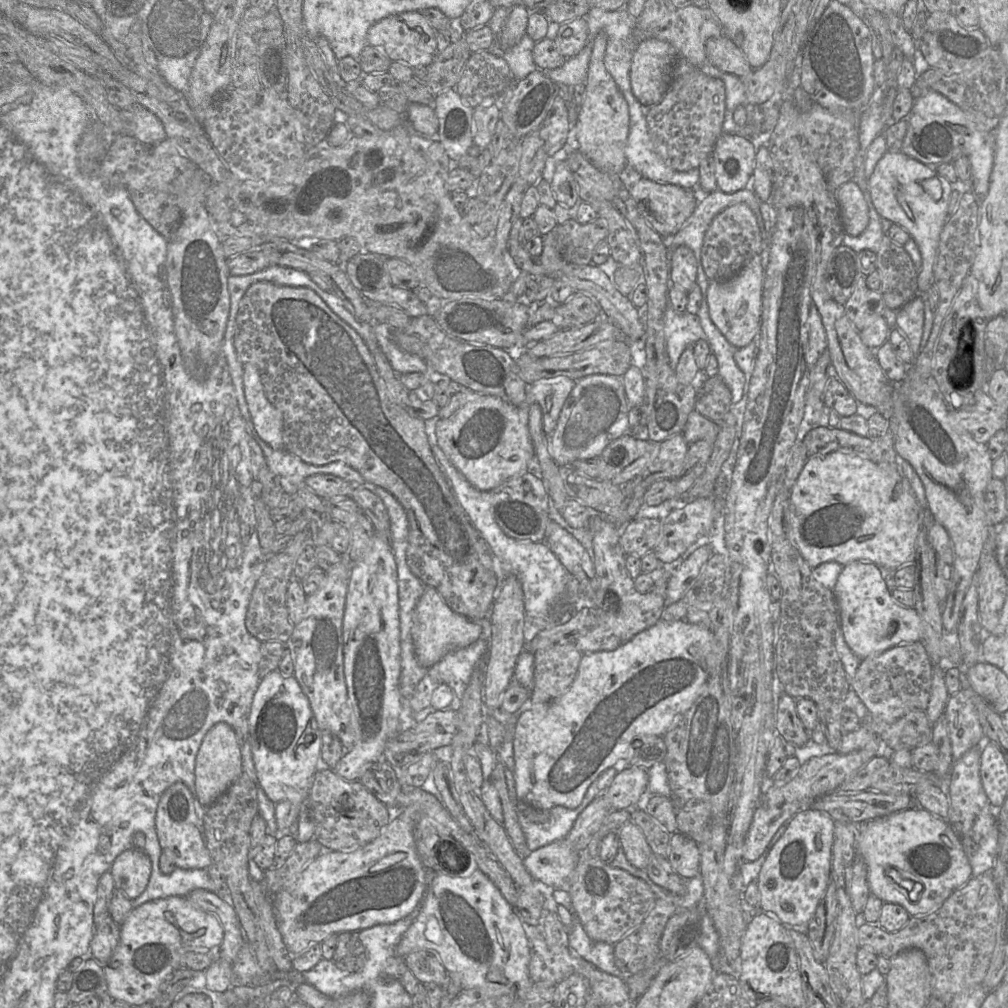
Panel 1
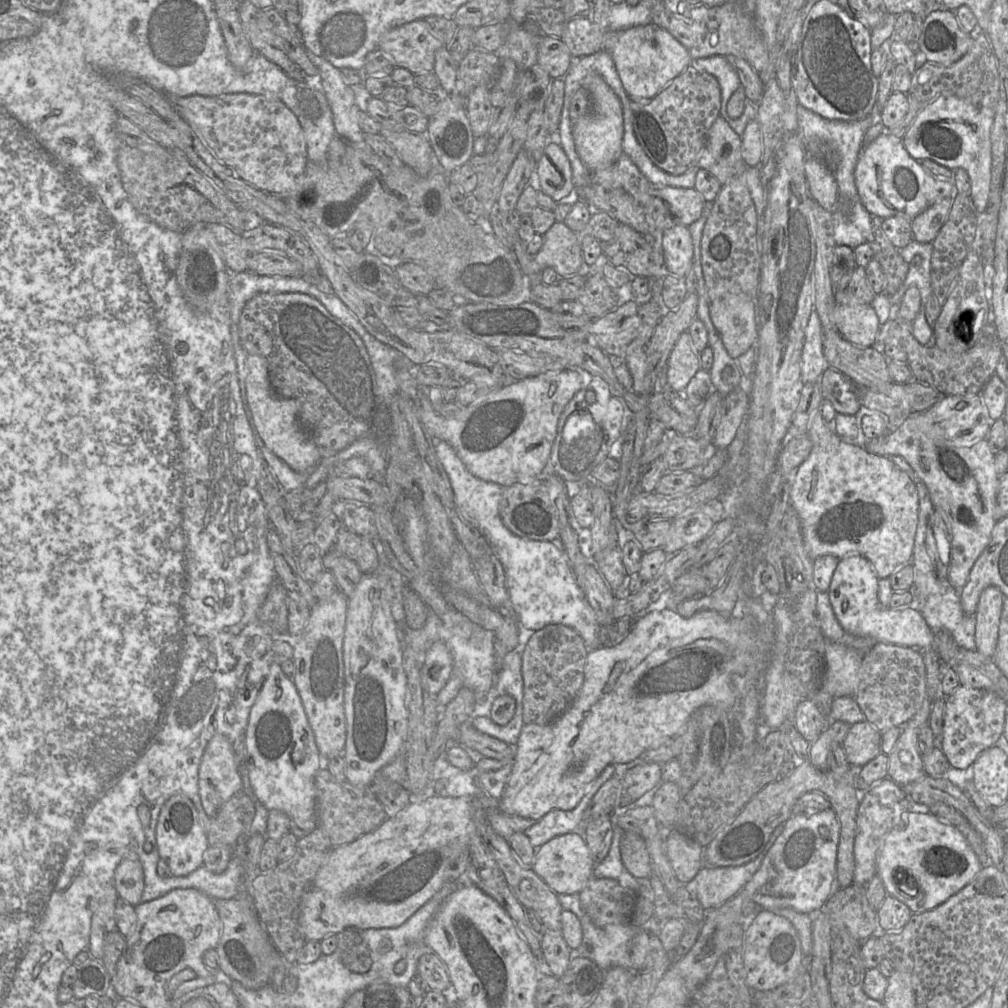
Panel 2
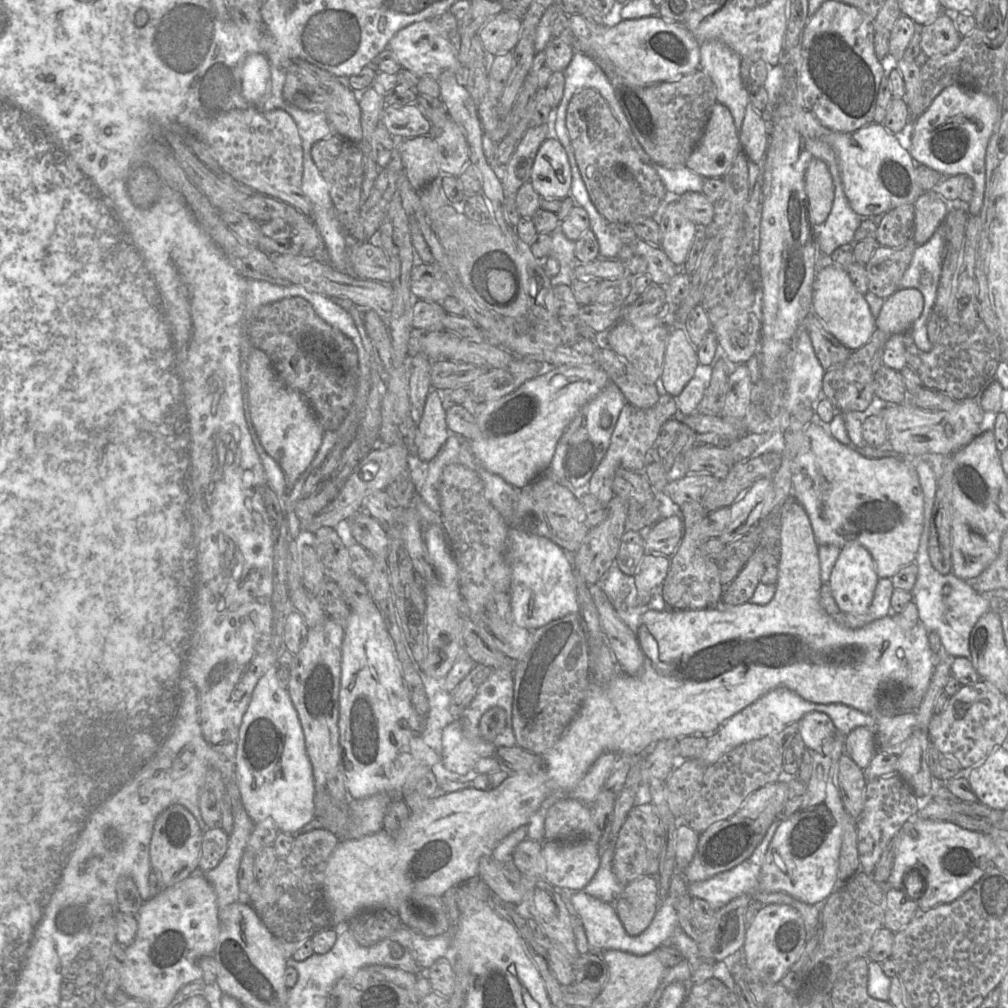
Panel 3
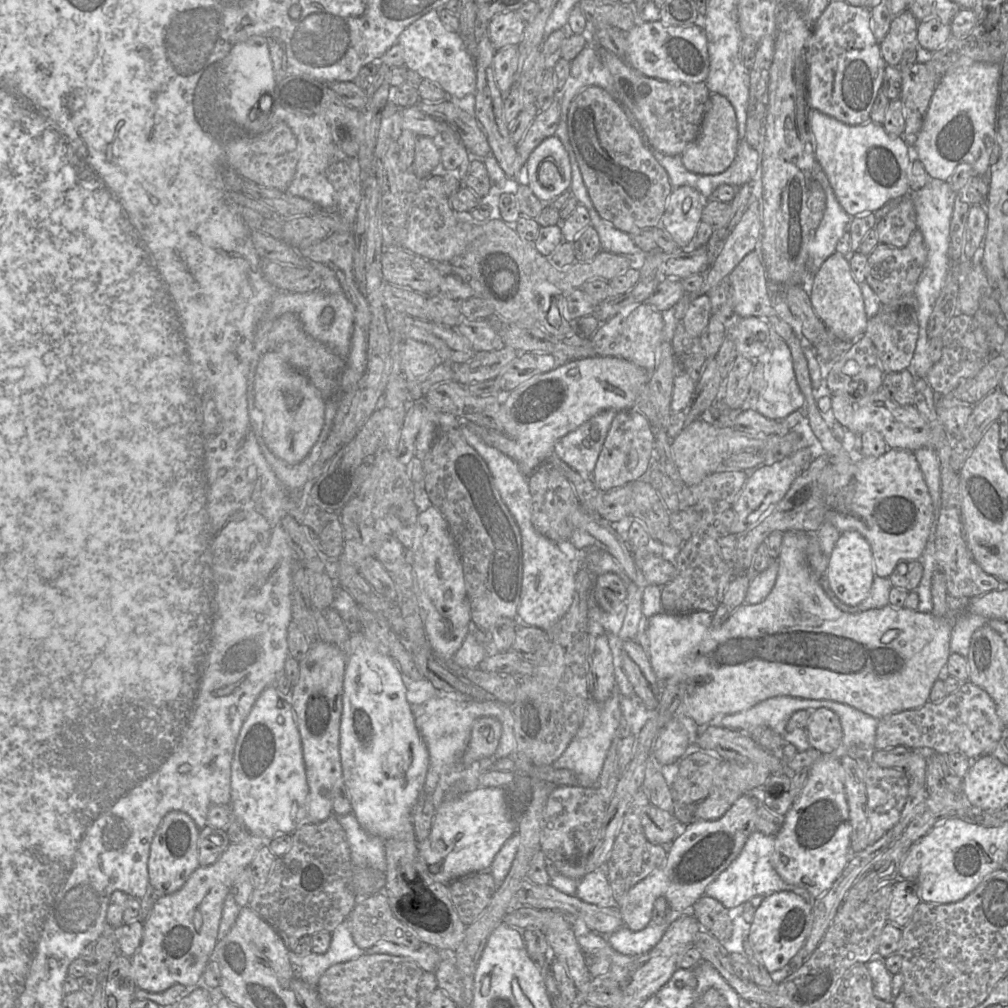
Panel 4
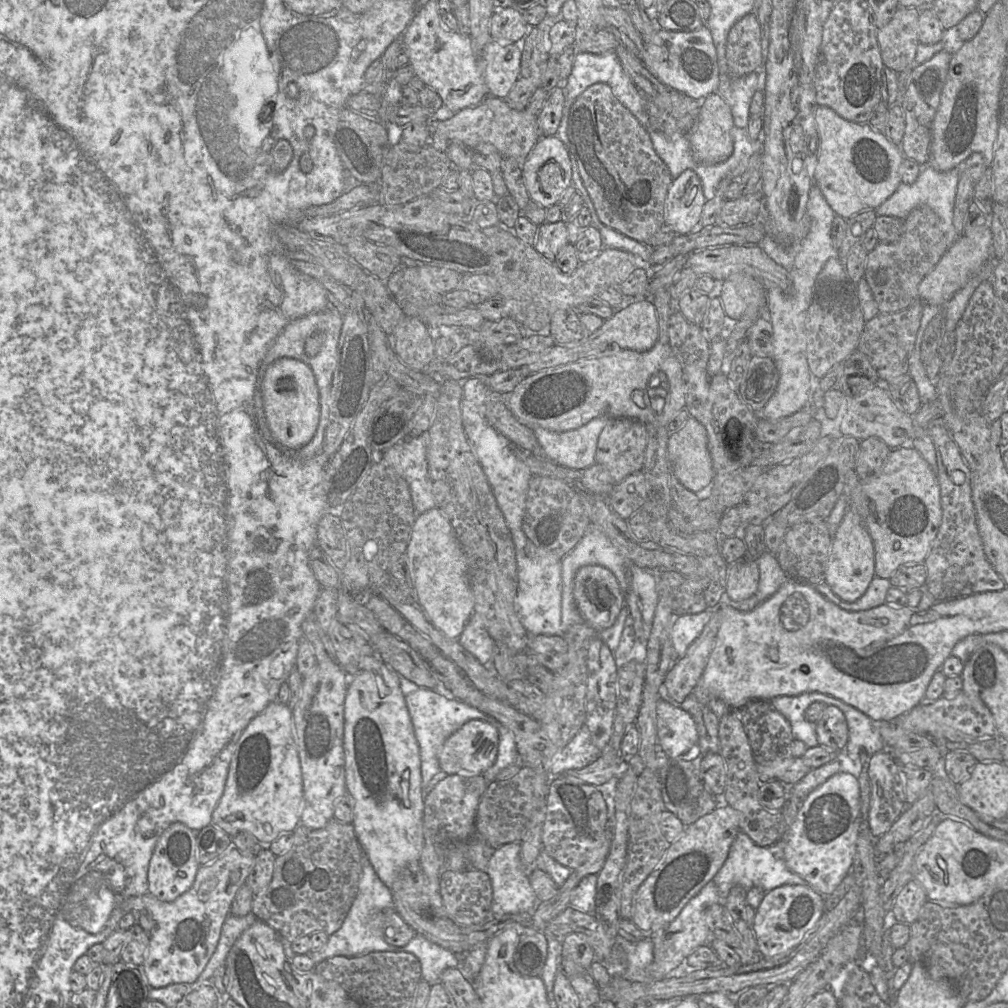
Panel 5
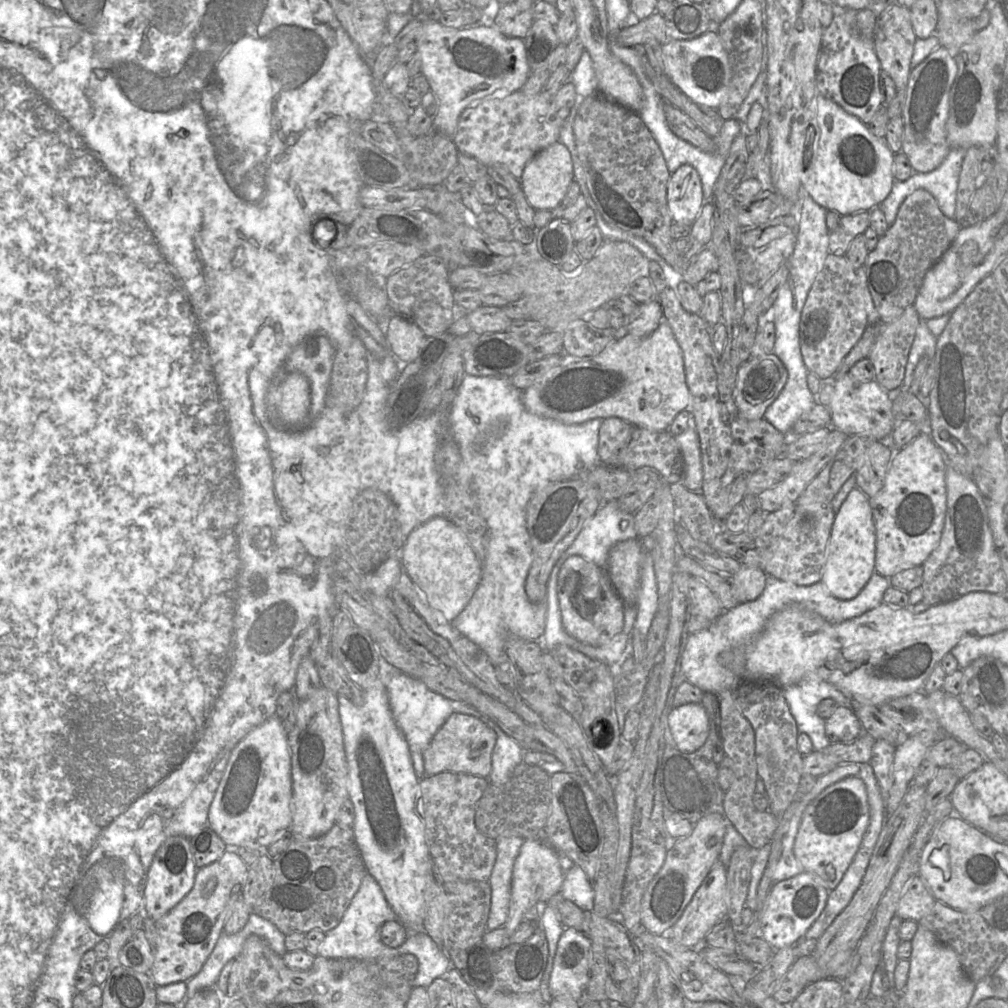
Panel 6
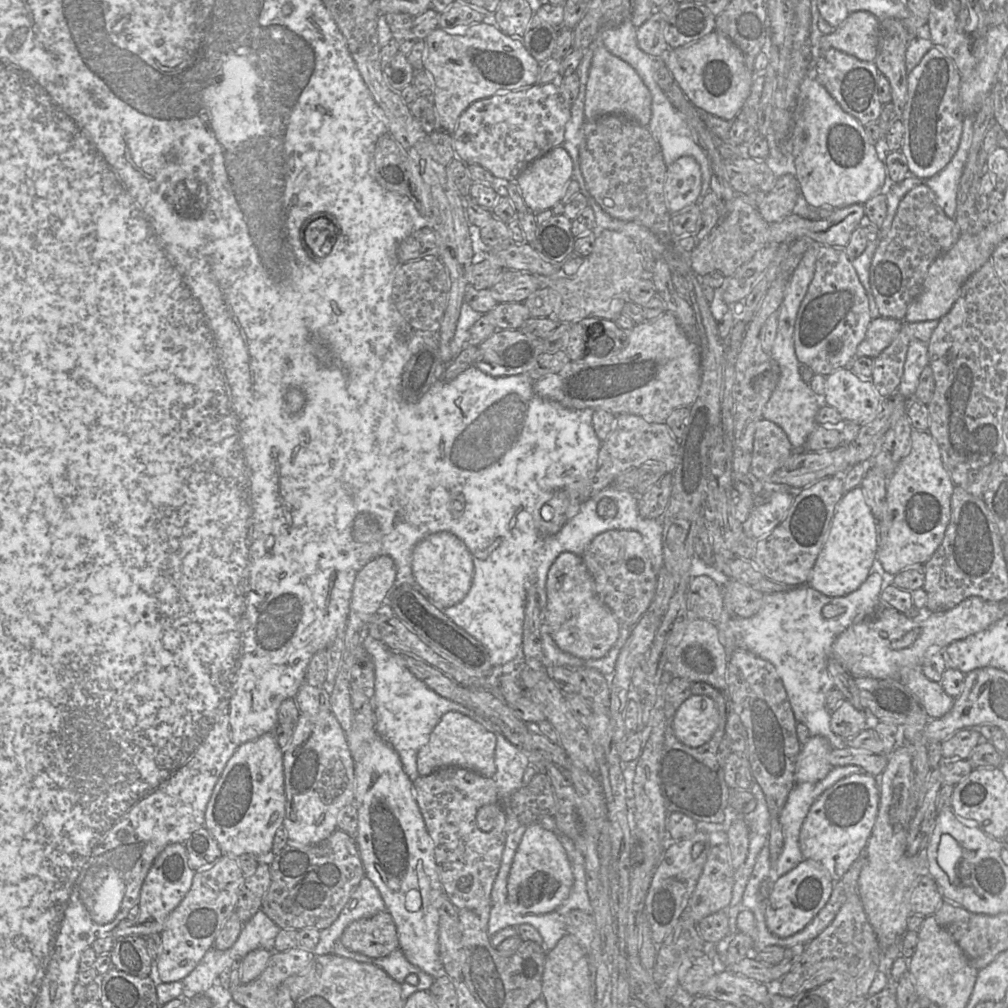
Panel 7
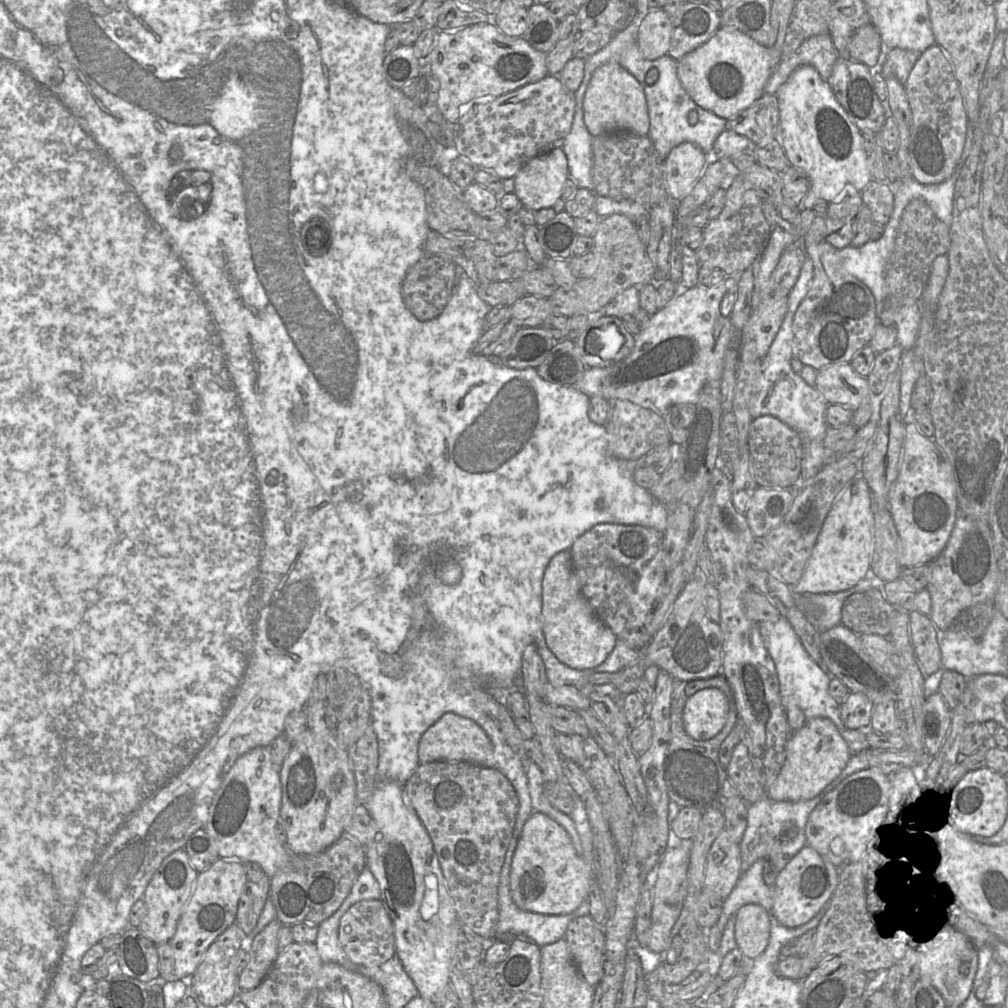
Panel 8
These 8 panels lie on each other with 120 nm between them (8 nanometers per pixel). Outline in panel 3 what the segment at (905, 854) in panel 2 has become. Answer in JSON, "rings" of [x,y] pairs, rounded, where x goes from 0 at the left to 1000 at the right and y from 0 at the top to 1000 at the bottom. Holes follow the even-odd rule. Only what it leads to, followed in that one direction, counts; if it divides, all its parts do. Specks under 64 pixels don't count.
{"rings":[[[908,810],[896,819],[886,833],[888,834],[889,843],[880,880],[896,883],[898,889],[905,892],[905,889],[897,883],[899,882],[898,865],[903,865],[903,869],[907,870],[906,873],[913,881],[913,888],[909,891],[912,902],[924,902],[934,897],[945,895],[978,865],[988,861],[986,858],[988,842],[980,826],[956,822],[944,814],[930,814]]]}

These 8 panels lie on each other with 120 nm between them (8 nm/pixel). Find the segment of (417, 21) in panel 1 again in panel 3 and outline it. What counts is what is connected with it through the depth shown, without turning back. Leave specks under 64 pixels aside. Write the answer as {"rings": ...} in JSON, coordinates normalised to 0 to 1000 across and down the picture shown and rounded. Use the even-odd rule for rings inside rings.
{"rings":[[[427,20],[412,22],[396,30],[386,41],[384,49],[392,54],[399,67],[407,69],[416,77],[427,75],[435,80],[441,69],[456,74],[457,78],[460,76],[452,46]]]}

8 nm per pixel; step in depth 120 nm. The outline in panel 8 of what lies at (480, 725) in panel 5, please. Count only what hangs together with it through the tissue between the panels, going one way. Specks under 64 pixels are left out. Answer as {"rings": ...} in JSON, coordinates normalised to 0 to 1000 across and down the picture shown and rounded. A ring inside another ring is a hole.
{"rings":[[[448,706],[438,709],[418,730],[415,752],[417,758],[440,754],[466,756],[483,762],[492,762],[489,738],[481,725],[469,714]]]}

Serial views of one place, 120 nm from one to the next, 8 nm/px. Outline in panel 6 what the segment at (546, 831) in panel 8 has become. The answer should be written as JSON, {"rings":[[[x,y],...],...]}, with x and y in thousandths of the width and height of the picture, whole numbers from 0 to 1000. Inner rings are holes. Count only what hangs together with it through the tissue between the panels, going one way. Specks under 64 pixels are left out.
{"rings":[[[531,832],[520,834],[509,860],[505,908],[499,919],[503,932],[518,916],[519,909],[524,903],[531,898],[542,898],[551,887],[556,885],[560,872],[561,866],[555,856],[552,843]]]}

